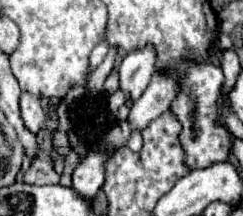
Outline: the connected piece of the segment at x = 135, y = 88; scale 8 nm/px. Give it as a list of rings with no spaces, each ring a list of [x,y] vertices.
[[[146,45],[142,49],[130,51],[122,63],[120,63],[120,87],[130,93],[130,101],[136,101],[146,85],[150,83],[150,77],[156,73],[156,51],[152,45]]]

